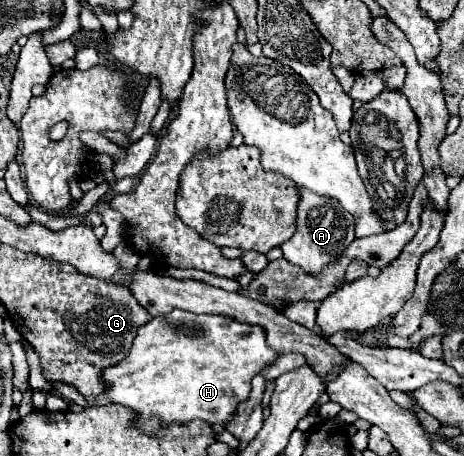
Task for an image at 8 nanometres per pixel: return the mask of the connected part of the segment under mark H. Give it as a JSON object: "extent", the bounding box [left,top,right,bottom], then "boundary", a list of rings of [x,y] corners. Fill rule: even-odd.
{"extent":[105,308,279,432],"boundary":[[[177,308],[171,314],[153,318],[141,326],[137,340],[133,342],[133,350],[125,356],[125,360],[113,368],[105,368],[105,394],[111,398],[111,402],[137,410],[139,422],[133,422],[133,426],[139,426],[143,432],[161,432],[173,422],[189,422],[195,418],[209,424],[223,424],[235,414],[237,406],[249,398],[253,376],[257,376],[277,358],[279,354],[267,346],[265,330],[261,326],[251,326],[231,316],[191,314]]]}

